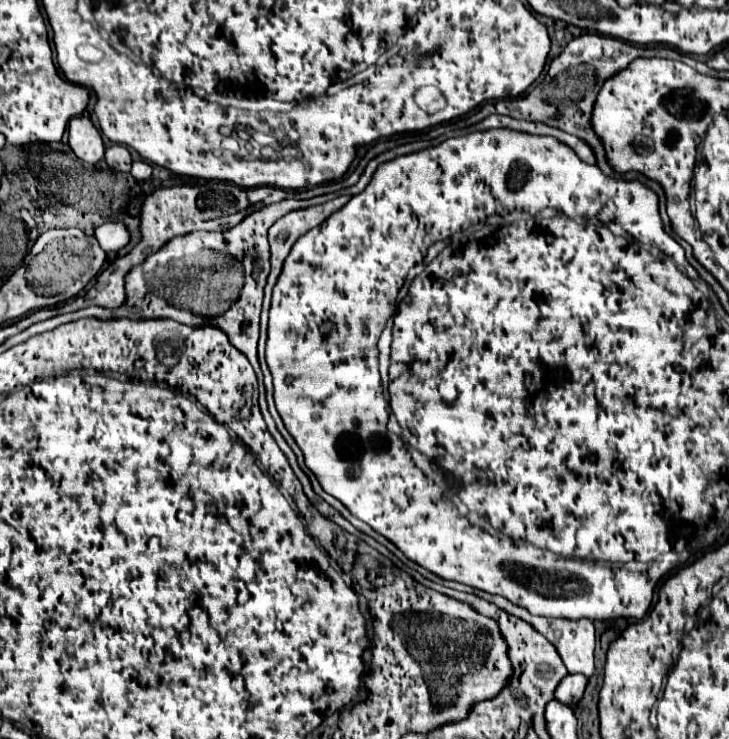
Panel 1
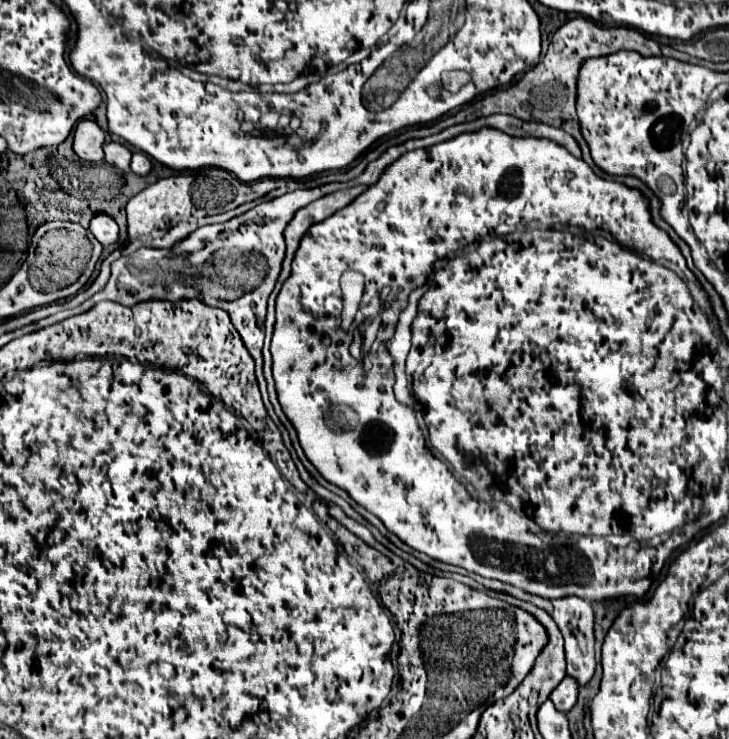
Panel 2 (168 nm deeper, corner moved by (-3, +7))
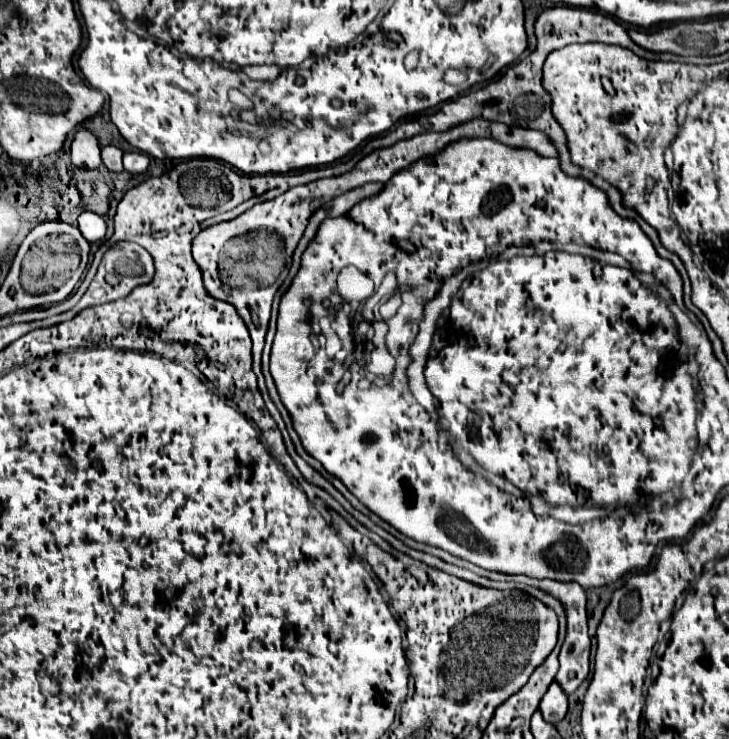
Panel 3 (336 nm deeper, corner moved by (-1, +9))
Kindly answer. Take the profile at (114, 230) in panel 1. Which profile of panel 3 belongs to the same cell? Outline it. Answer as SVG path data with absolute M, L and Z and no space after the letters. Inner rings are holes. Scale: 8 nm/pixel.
M85 211L85 213L81 213L79 215L79 231L83 233L83 237L89 241L89 243L95 243L95 241L101 241L103 237L105 237L105 231L107 231L107 227L105 227L105 221L99 217L99 215L95 215L95 213L91 213L91 211Z

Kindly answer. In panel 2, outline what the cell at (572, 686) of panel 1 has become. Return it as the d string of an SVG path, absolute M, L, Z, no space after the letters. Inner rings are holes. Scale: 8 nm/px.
M567 675L567 677L557 685L557 689L553 689L553 693L549 695L549 699L555 703L555 707L557 707L559 711L567 713L567 711L575 705L577 693L579 693L579 683L577 683L573 677Z

